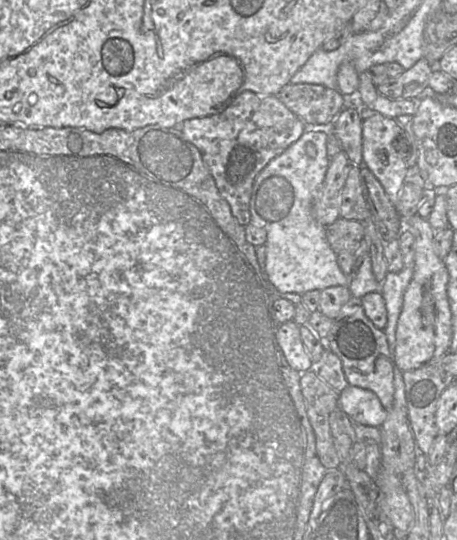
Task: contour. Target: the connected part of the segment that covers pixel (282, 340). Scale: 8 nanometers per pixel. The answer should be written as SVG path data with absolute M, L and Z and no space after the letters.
M293 320L278 324L276 340L291 368L301 373L311 371L313 361L302 342L299 324Z

